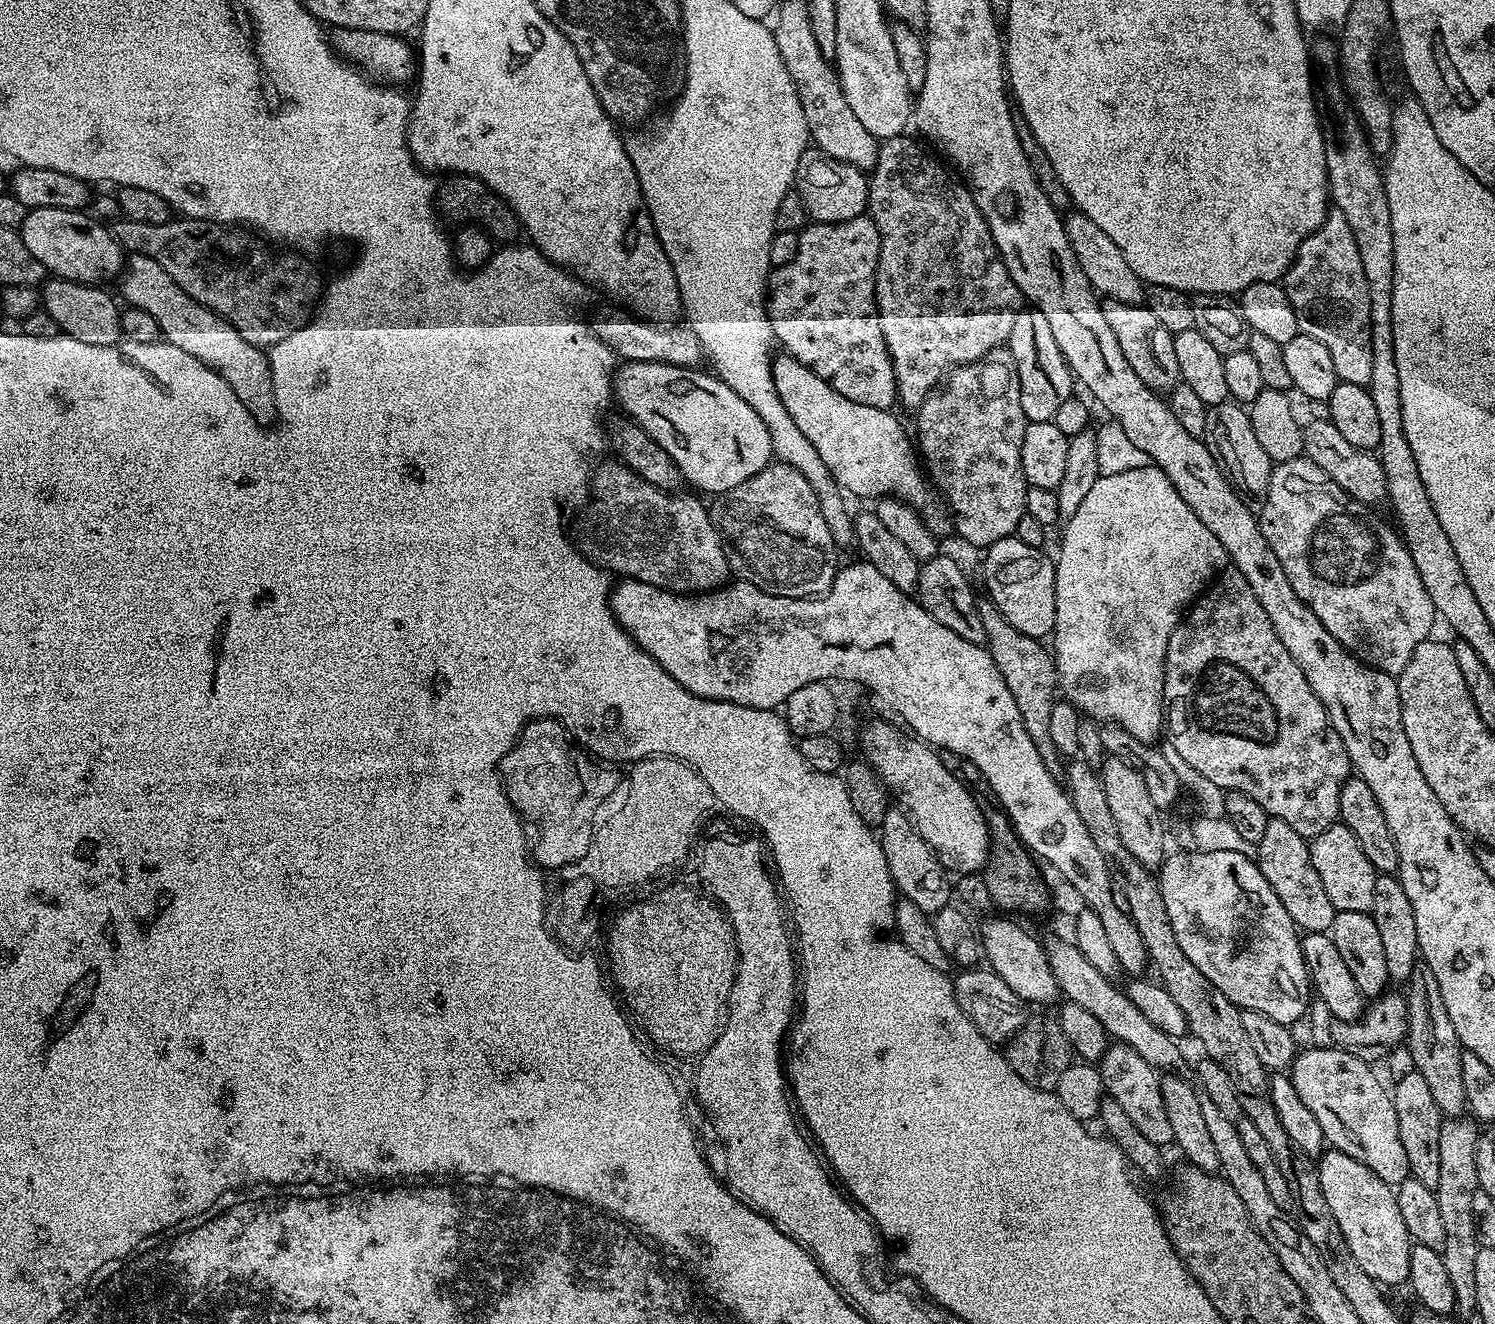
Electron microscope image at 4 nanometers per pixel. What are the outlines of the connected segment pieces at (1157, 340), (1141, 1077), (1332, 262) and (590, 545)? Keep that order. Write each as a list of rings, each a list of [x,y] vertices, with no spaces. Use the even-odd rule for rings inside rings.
[[[1112,302],[1104,308],[1104,313],[1110,331],[1114,338],[1118,338],[1118,346],[1122,346],[1122,354],[1126,354],[1126,362],[1130,362],[1134,374],[1142,378],[1151,392],[1167,394],[1181,383],[1178,357],[1174,354],[1174,334],[1158,322],[1158,317],[1150,309]]]
[[[1119,1042],[1109,1043],[1104,1057],[1098,1061],[1098,1067],[1100,1077],[1104,1080],[1105,1093],[1112,1096],[1114,1102],[1118,1102],[1118,1106],[1122,1106],[1123,1112],[1130,1117],[1130,1122],[1138,1126],[1138,1131],[1146,1138],[1150,1138],[1150,1142],[1161,1146],[1171,1145],[1173,1139],[1170,1118],[1166,1118],[1166,1110],[1162,1102],[1161,1077],[1157,1069],[1149,1066],[1146,1058],[1138,1054],[1138,1050]]]
[[[1335,210],[1298,246],[1296,257],[1282,277],[1282,287],[1290,306],[1294,306],[1294,318],[1298,318],[1299,335],[1315,338],[1326,346],[1334,362],[1334,374],[1342,384],[1367,386],[1374,367],[1372,323],[1370,322],[1370,290],[1366,282],[1366,270],[1362,270],[1362,258],[1358,254],[1358,242],[1346,222],[1346,217]]]
[[[613,462],[595,469],[590,477],[590,503],[588,517],[580,528],[578,547],[584,557],[609,573],[621,572],[621,577],[641,580],[667,592],[699,594],[724,587],[730,580],[728,559],[724,553],[724,541],[712,522],[712,513],[695,495],[664,492],[658,486],[631,472],[626,465]]]

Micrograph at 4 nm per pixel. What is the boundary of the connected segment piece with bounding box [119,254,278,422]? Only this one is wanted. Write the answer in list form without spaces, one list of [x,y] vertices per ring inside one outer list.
[[[146,254],[127,257],[120,282],[120,288],[124,291],[123,303],[127,307],[146,311],[156,321],[159,335],[167,343],[178,346],[178,350],[186,350],[186,354],[198,358],[198,362],[210,366],[218,375],[226,378],[238,402],[242,402],[242,406],[250,410],[257,422],[272,422],[277,419],[278,409],[272,389],[272,365],[268,363],[265,349],[246,342],[246,338],[238,334],[233,324],[221,320],[216,313],[190,298],[190,294],[182,291],[178,282],[174,282],[174,278],[170,278],[170,274],[162,270],[162,266],[158,266],[154,258],[146,258]]]

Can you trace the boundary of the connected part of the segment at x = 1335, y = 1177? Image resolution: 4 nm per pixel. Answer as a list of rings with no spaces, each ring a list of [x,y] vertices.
[[[1335,1150],[1325,1151],[1319,1157],[1318,1178],[1322,1194],[1326,1194],[1326,1202],[1342,1229],[1342,1238],[1350,1246],[1350,1254],[1354,1254],[1354,1262],[1381,1286],[1403,1285],[1410,1274],[1410,1250],[1414,1241],[1406,1230],[1406,1222],[1402,1222],[1393,1185],[1382,1182],[1378,1174],[1350,1158],[1350,1154]]]

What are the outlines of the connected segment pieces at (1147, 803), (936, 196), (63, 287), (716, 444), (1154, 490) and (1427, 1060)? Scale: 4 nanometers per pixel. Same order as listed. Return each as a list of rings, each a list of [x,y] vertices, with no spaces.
[[[1108,756],[1099,765],[1098,775],[1102,782],[1102,790],[1106,790],[1106,802],[1110,805],[1110,815],[1118,825],[1118,835],[1126,850],[1142,862],[1142,866],[1153,870],[1159,869],[1164,863],[1166,849],[1164,849],[1164,820],[1162,810],[1154,806],[1150,793],[1146,790],[1146,782],[1142,782],[1142,774],[1134,770],[1122,758]]]
[[[908,134],[883,141],[876,164],[870,170],[867,215],[878,226],[880,235],[876,312],[880,315],[882,338],[892,356],[896,399],[911,410],[919,409],[953,368],[1007,345],[1014,318],[1022,310],[1020,291],[1000,257],[990,226],[978,210],[971,191],[961,181],[960,184],[951,180],[943,166],[935,164]]]
[[[52,278],[47,281],[43,285],[42,288],[42,308],[43,311],[46,311],[50,314],[50,318],[54,318],[54,322],[58,322],[58,326],[60,327],[61,333],[63,335],[69,336],[70,338],[78,338],[78,342],[87,342],[90,346],[110,346],[111,344],[119,344],[122,340],[122,333],[120,328],[120,313],[122,311],[121,305],[118,303],[116,305],[116,300],[111,296],[110,293],[107,292],[107,287],[97,286],[94,284],[79,284],[78,282],[74,282],[73,280],[62,280],[59,278]]]
[[[629,360],[617,369],[614,400],[624,407],[625,417],[635,420],[674,458],[674,466],[678,466],[689,485],[697,488],[697,493],[719,494],[742,486],[746,478],[754,478],[754,474],[773,463],[770,430],[719,376],[700,371],[662,362]]]
[[[1151,463],[1138,470],[1122,470],[1122,474],[1100,475],[1063,528],[1060,557],[1054,560],[1059,569],[1054,629],[1059,691],[1085,717],[1101,716],[1101,721],[1122,726],[1134,738],[1151,745],[1166,724],[1164,659],[1170,634],[1174,634],[1189,605],[1229,567],[1226,550],[1202,526],[1198,514],[1182,502],[1182,494],[1174,490],[1170,478]]]
[[[1417,963],[1412,977],[1406,981],[1408,1005],[1408,1032],[1406,1047],[1414,1058],[1416,1072],[1426,1078],[1434,1102],[1445,1118],[1460,1118],[1465,1115],[1468,1103],[1466,1090],[1462,1087],[1462,1049],[1458,1034],[1454,1034],[1454,1022],[1446,1014],[1446,1002],[1442,1002],[1442,990],[1438,990],[1438,978],[1428,969],[1427,963]]]

